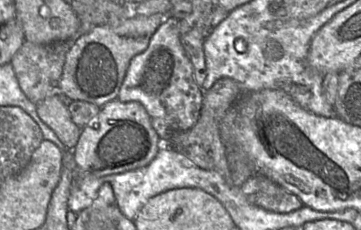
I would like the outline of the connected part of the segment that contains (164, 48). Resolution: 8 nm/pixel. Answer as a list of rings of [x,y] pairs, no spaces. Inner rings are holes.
[[[166,16],[147,49],[131,60],[117,97],[121,102],[136,101],[145,107],[162,145],[175,134],[193,128],[203,108],[203,89],[195,82],[193,65],[181,44],[179,22]]]

